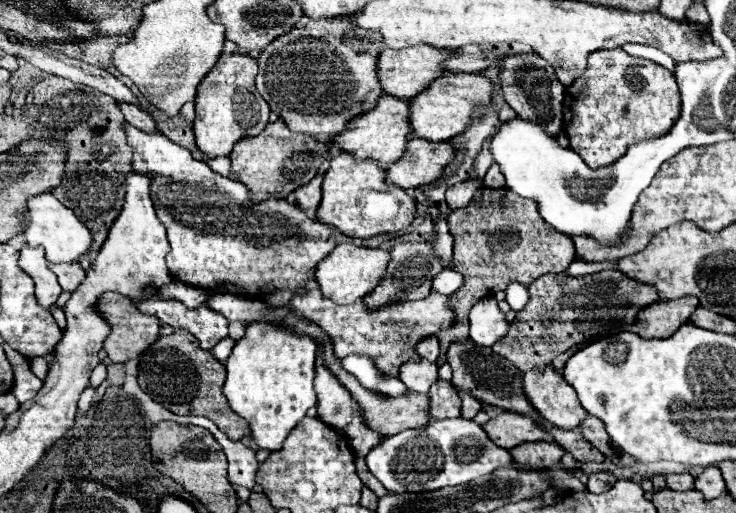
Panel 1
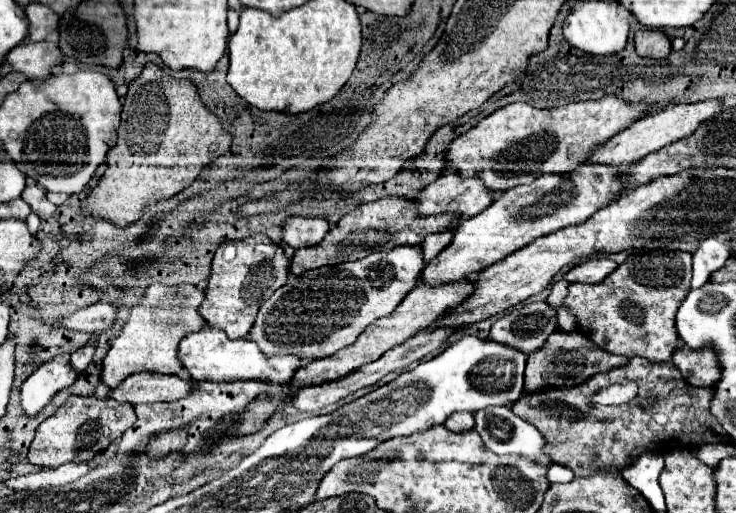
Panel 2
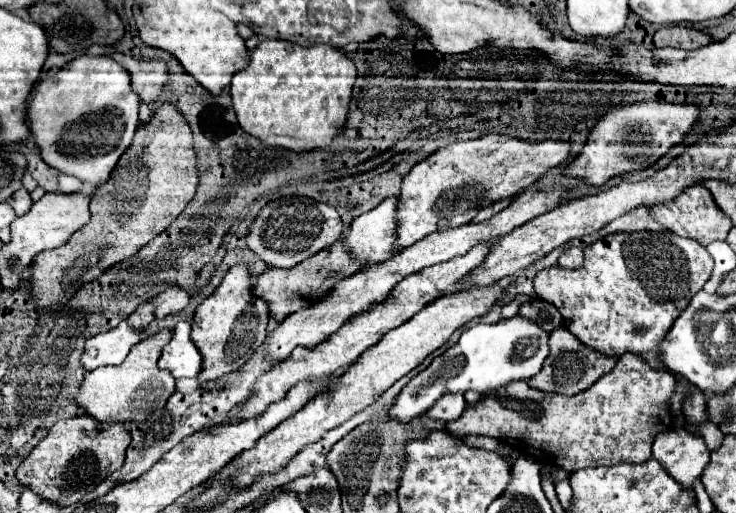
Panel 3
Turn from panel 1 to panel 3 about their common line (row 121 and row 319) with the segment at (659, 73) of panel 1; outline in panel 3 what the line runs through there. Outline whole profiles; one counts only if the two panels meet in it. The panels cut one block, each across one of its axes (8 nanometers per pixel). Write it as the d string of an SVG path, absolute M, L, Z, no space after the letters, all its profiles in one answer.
M670 232L612 234L590 244L584 252L580 248L566 250L558 264L562 268L552 266L538 272L534 288L538 298L560 310L564 326L586 346L606 356L632 352L662 370L666 366L658 362L658 344L692 296L702 290L714 266L702 244Z

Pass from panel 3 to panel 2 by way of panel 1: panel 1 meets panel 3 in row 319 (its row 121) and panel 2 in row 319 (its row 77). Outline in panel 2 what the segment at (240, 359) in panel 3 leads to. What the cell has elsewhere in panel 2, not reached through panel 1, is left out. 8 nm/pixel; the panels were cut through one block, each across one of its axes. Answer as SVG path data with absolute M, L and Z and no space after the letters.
M254 234L244 240L222 242L214 254L214 260L212 260L212 274L210 274L210 280L206 286L206 298L200 304L202 318L210 326L224 330L228 334L228 338L244 338L250 332L252 324L256 322L256 314L258 314L262 300L270 298L276 288L286 284L288 266L290 266L290 258L284 254L282 244L274 244L266 234Z

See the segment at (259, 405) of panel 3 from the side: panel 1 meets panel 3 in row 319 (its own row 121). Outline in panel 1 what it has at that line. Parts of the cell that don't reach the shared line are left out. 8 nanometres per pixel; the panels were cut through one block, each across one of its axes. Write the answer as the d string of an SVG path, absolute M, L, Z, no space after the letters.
M382 96L382 100L378 100L378 108L374 108L374 112L366 112L366 116L358 116L358 120L352 120L346 126L346 132L342 132L342 136L332 136L330 142L332 142L332 146L342 148L344 152L352 152L358 160L374 158L380 164L388 166L402 158L402 154L406 152L406 144L412 138L414 138L414 132L410 126L408 100Z

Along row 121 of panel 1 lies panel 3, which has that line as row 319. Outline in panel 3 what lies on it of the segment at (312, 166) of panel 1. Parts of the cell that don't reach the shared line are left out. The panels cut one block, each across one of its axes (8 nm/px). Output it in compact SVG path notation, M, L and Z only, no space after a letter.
M340 238L338 242L334 242L334 246L328 246L326 250L320 250L318 254L314 254L314 258L306 258L306 262L300 262L294 268L268 268L266 272L262 272L254 284L254 294L264 298L270 304L270 314L282 322L288 314L300 310L300 298L308 300L308 302L318 302L322 296L326 296L330 292L330 288L334 288L336 282L340 282L342 278L356 274L358 270L362 270L362 264L356 262L356 258L350 258L350 248L346 246L344 238Z

